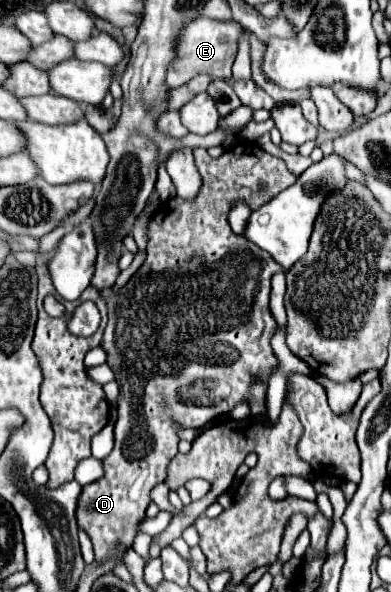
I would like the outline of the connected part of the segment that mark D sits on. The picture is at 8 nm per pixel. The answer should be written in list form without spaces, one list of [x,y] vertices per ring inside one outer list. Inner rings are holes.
[[[238,142],[236,146],[225,150],[224,154],[220,158],[216,158],[216,160],[212,160],[204,148],[196,148],[194,150],[194,158],[196,158],[198,172],[202,174],[202,180],[204,180],[202,190],[198,192],[198,198],[194,202],[182,202],[182,198],[170,198],[170,200],[162,202],[158,206],[158,210],[154,212],[154,218],[152,218],[150,228],[148,228],[148,248],[146,248],[148,250],[148,258],[146,258],[146,262],[140,266],[140,270],[120,290],[116,290],[116,292],[112,288],[100,290],[100,296],[106,300],[106,306],[108,306],[108,324],[106,324],[104,336],[102,336],[102,348],[108,354],[108,358],[106,358],[108,366],[116,374],[116,382],[120,386],[120,394],[118,394],[118,420],[116,420],[116,426],[114,426],[116,444],[114,444],[112,454],[108,458],[104,458],[106,474],[104,474],[102,480],[92,482],[82,490],[82,496],[78,500],[78,510],[76,510],[76,518],[78,518],[80,528],[84,528],[88,532],[88,536],[90,536],[90,540],[94,544],[96,562],[108,560],[116,552],[118,546],[126,546],[126,548],[132,546],[132,540],[134,540],[134,536],[138,532],[138,526],[144,520],[144,512],[146,512],[146,508],[150,504],[150,490],[156,484],[164,482],[166,466],[178,454],[177,431],[180,428],[202,428],[204,424],[212,422],[214,418],[232,412],[236,404],[240,404],[240,402],[250,404],[252,402],[250,386],[254,382],[258,382],[258,380],[268,384],[270,374],[278,368],[278,360],[276,360],[276,356],[274,356],[274,352],[270,348],[270,332],[276,330],[276,322],[274,322],[274,316],[270,312],[268,302],[270,302],[270,278],[282,268],[278,266],[278,262],[268,252],[264,252],[262,248],[258,248],[250,240],[236,236],[228,224],[227,216],[228,210],[234,204],[234,200],[244,200],[251,210],[257,210],[272,200],[276,194],[280,194],[282,190],[292,186],[296,182],[296,176],[286,168],[284,160],[264,152],[254,142]],[[260,184],[264,184],[266,188],[260,190]]]

